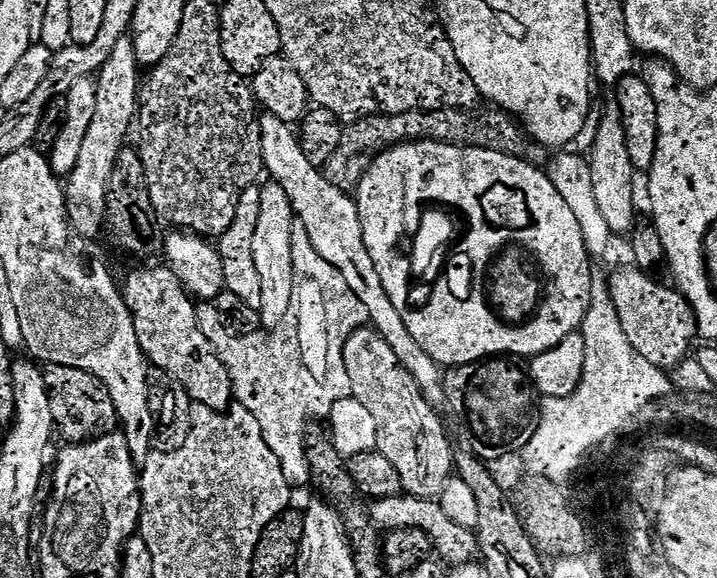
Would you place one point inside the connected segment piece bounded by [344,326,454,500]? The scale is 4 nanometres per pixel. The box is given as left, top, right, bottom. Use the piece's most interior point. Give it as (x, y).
(410, 436)

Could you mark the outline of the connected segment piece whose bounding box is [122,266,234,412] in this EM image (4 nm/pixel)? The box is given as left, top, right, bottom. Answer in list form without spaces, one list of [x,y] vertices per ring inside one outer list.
[[[161,266],[161,268],[136,268],[128,277],[122,280],[122,291],[124,301],[134,318],[134,330],[138,334],[140,349],[152,368],[161,368],[166,374],[170,374],[188,392],[188,397],[193,402],[206,406],[215,412],[226,412],[233,403],[232,382],[226,366],[218,358],[218,354],[210,346],[206,334],[198,326],[196,317],[197,305],[193,297],[189,296],[184,287],[178,282],[178,278],[171,268]]]

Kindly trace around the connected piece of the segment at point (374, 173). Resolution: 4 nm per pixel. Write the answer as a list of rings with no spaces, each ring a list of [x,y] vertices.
[[[411,140],[385,148],[373,160],[355,188],[354,199],[362,222],[366,250],[370,250],[370,258],[374,258],[378,278],[382,278],[382,286],[386,286],[390,302],[394,302],[398,314],[402,314],[406,330],[414,334],[414,342],[418,342],[418,346],[422,346],[422,350],[426,350],[426,354],[430,354],[430,358],[434,358],[438,365],[473,364],[476,360],[489,358],[531,358],[558,346],[562,338],[581,331],[584,321],[588,319],[594,281],[590,266],[592,264],[586,250],[586,242],[582,238],[582,229],[578,226],[578,218],[574,218],[570,206],[566,206],[566,198],[562,198],[562,194],[554,190],[554,182],[550,182],[547,171],[540,169],[539,172],[534,165],[527,164],[524,160],[526,159],[520,156],[468,148],[462,144]]]

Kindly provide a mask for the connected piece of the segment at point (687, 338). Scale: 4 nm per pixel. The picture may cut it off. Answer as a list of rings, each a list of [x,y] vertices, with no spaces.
[[[627,267],[618,269],[606,281],[607,290],[612,296],[616,311],[614,319],[620,323],[622,330],[626,330],[626,338],[630,338],[630,346],[634,346],[634,350],[638,350],[638,354],[642,354],[642,358],[646,358],[646,362],[654,362],[654,366],[665,370],[674,369],[681,362],[689,359],[690,353],[693,351],[694,343],[692,344],[692,340],[697,339],[696,316],[686,302],[686,298],[681,292],[677,292],[675,287],[668,285],[667,288],[666,285],[659,284],[656,278],[640,268]]]

